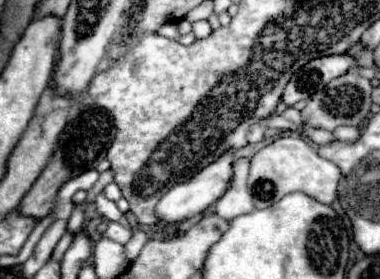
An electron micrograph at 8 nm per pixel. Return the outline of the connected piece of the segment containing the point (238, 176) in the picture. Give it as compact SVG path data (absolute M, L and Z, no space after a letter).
M238 157L232 163L232 181L230 187L226 189L226 193L216 201L216 213L230 221L238 215L250 213L254 209L252 203L252 195L248 191L246 179L248 179L248 169L250 169L250 159L246 157Z

